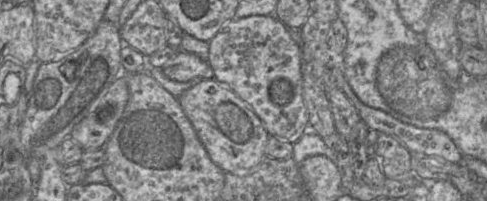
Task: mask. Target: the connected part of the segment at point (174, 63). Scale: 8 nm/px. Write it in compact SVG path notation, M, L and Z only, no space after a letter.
M179 50L176 56L163 68L163 73L170 79L187 82L195 78L213 78L213 70L208 61L197 54Z

